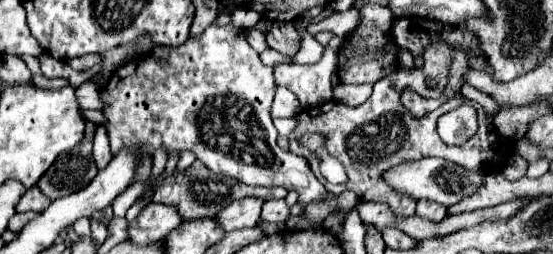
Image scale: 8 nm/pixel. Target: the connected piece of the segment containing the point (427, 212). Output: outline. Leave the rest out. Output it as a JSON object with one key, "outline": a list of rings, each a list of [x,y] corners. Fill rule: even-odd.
{"outline":[[[417,200],[417,214],[423,218],[439,222],[439,218],[445,218],[447,208],[437,204],[437,202],[431,202],[431,200]]]}

